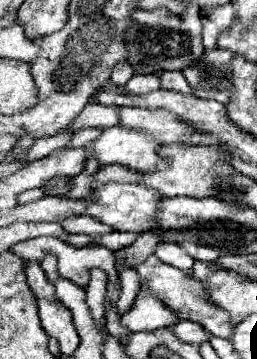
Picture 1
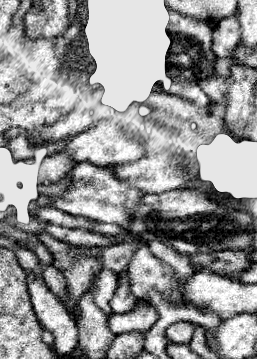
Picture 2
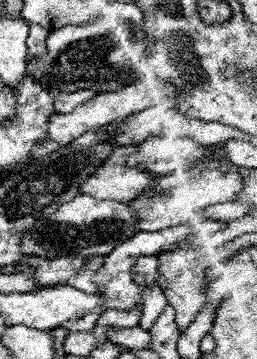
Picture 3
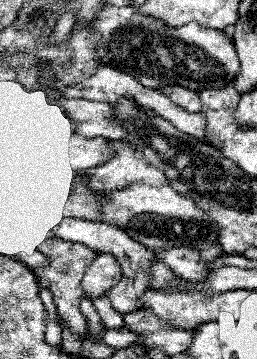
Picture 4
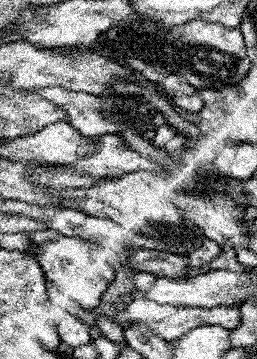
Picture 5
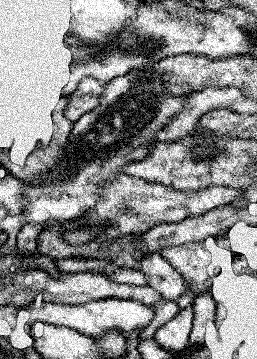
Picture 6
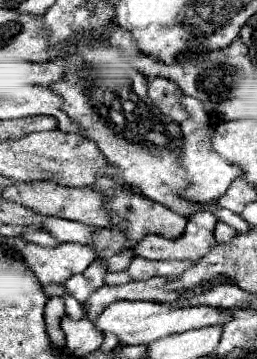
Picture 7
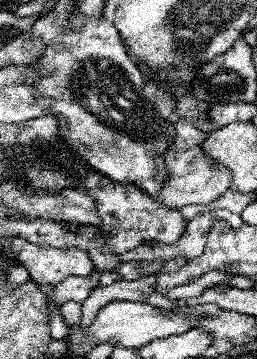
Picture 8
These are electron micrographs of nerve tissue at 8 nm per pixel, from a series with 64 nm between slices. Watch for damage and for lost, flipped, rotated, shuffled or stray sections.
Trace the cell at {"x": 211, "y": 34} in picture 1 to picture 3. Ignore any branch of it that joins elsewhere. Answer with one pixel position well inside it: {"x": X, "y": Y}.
{"x": 36, "y": 42}

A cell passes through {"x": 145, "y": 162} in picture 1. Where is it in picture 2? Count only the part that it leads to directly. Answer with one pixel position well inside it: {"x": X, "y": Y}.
{"x": 100, "y": 141}

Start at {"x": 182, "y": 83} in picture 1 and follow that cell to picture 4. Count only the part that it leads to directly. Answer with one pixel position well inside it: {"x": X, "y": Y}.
{"x": 189, "y": 102}

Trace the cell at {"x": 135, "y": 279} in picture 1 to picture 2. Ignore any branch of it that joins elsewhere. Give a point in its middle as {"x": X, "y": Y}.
{"x": 122, "y": 302}

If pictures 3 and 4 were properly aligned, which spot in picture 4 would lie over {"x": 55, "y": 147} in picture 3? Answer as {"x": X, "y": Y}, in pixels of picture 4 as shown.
{"x": 204, "y": 142}

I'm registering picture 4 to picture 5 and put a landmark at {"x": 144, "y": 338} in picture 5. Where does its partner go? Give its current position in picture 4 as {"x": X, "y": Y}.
{"x": 148, "y": 332}

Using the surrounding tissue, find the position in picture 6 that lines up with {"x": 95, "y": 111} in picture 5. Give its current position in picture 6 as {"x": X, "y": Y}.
{"x": 165, "y": 117}

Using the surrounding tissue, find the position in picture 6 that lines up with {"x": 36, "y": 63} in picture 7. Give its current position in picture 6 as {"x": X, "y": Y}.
{"x": 220, "y": 63}

